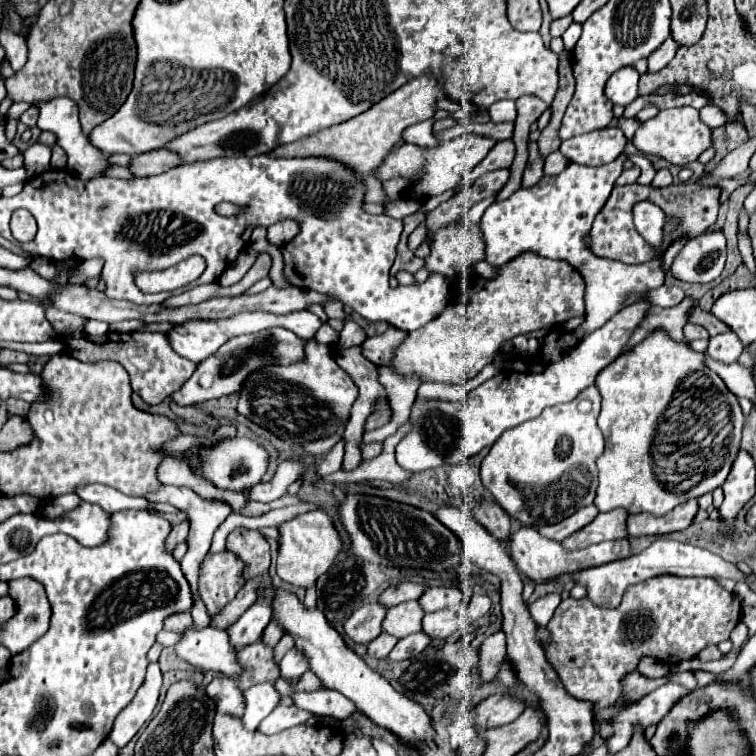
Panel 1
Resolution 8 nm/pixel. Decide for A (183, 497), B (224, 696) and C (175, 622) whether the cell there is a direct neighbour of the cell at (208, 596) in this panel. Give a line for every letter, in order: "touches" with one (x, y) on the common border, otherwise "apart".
A: touches (198, 589)
B: apart
C: apart

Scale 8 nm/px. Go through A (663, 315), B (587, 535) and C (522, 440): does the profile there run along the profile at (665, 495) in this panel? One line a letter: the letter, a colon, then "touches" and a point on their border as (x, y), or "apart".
A: touches (653, 333)
B: touches (616, 508)
C: touches (604, 441)

